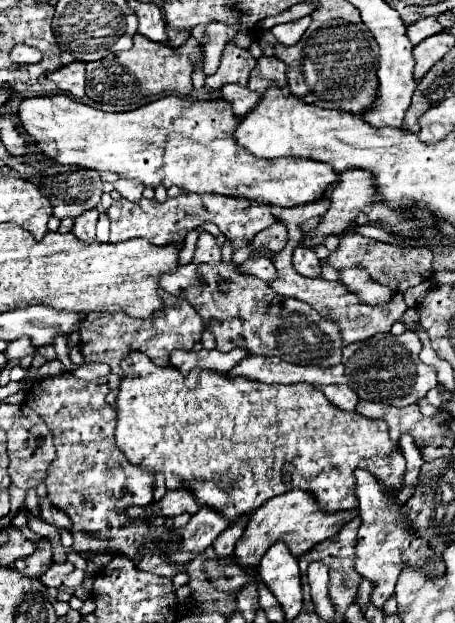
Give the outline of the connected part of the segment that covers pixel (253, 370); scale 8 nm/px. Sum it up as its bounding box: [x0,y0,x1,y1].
[228,330,438,408]

